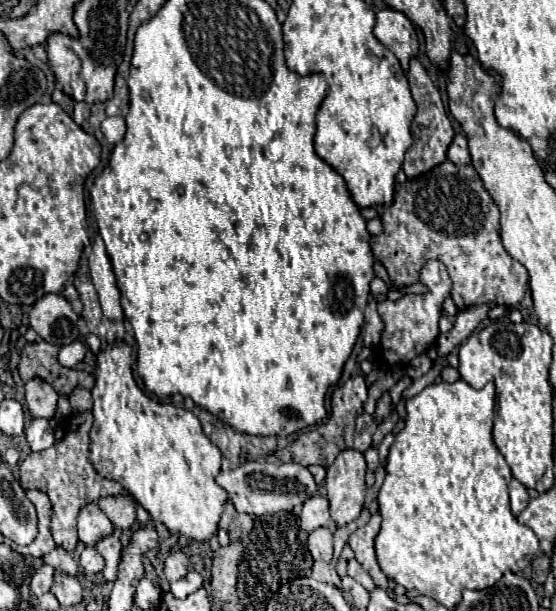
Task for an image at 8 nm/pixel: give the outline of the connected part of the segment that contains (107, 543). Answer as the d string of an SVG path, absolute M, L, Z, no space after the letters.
M118 533L110 535L110 537L104 537L98 545L96 545L96 551L104 557L104 579L106 581L114 581L116 575L118 575L118 565L120 565L120 559L122 559L122 543L118 539Z

